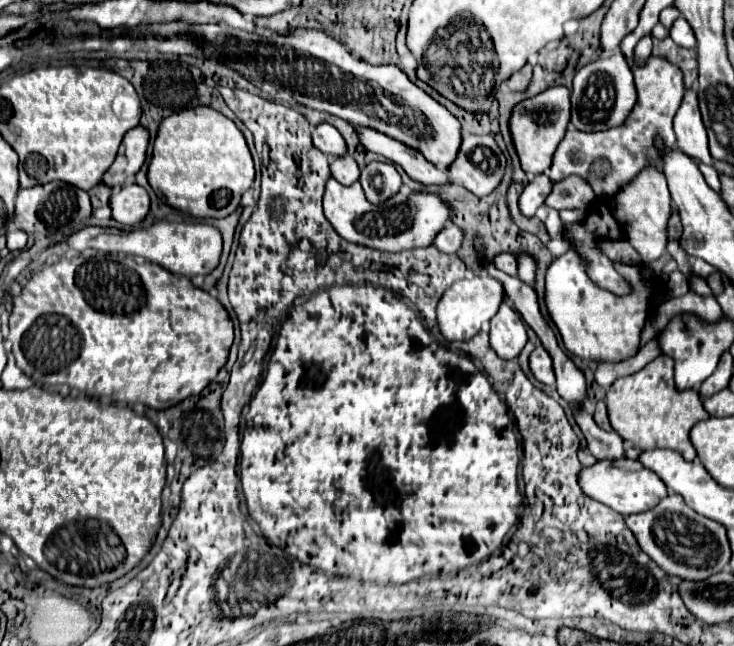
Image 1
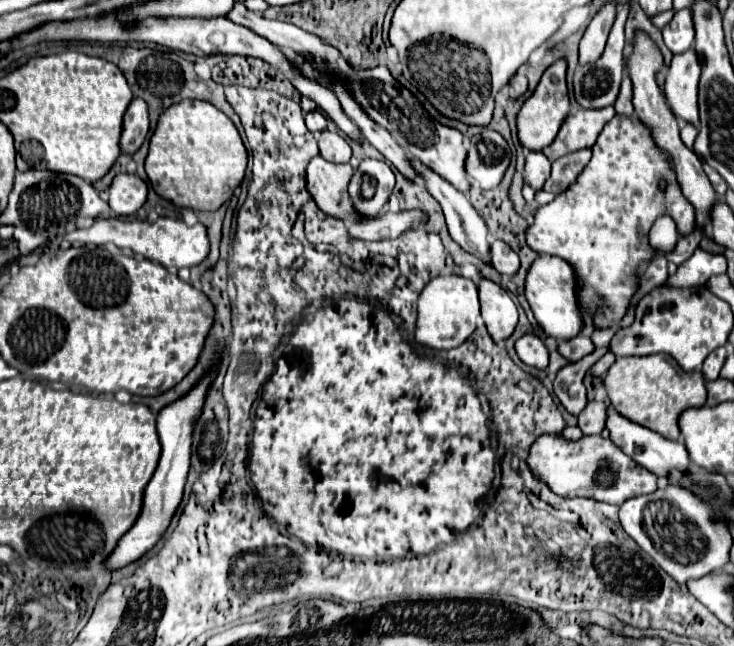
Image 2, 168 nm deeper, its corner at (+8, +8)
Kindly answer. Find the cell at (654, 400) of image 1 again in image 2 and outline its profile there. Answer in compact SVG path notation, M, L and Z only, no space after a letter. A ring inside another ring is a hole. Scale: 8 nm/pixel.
M662 354L618 358L610 366L602 384L606 388L612 408L618 414L670 440L680 438L680 428L678 428L680 414L688 408L704 406L706 402L702 372L682 372L672 360L664 358Z

